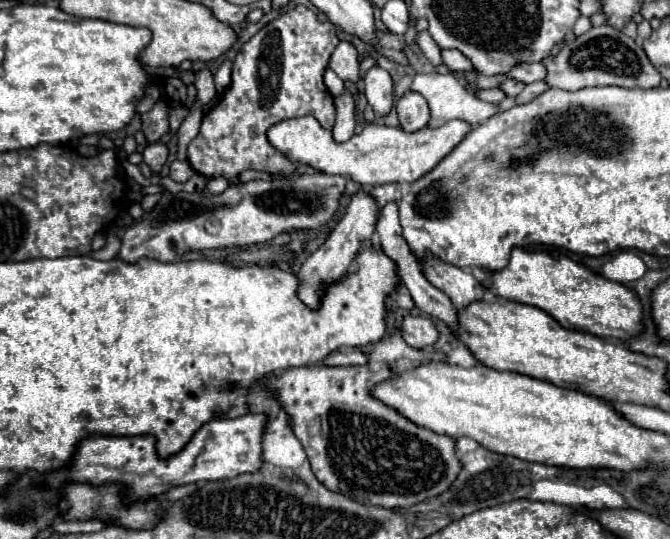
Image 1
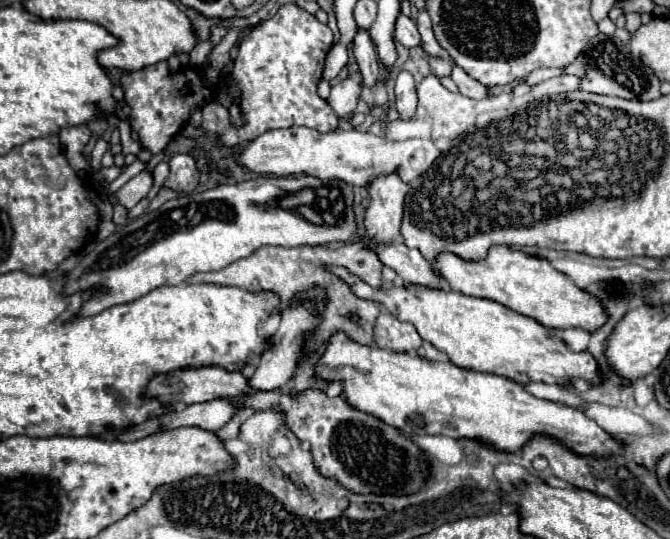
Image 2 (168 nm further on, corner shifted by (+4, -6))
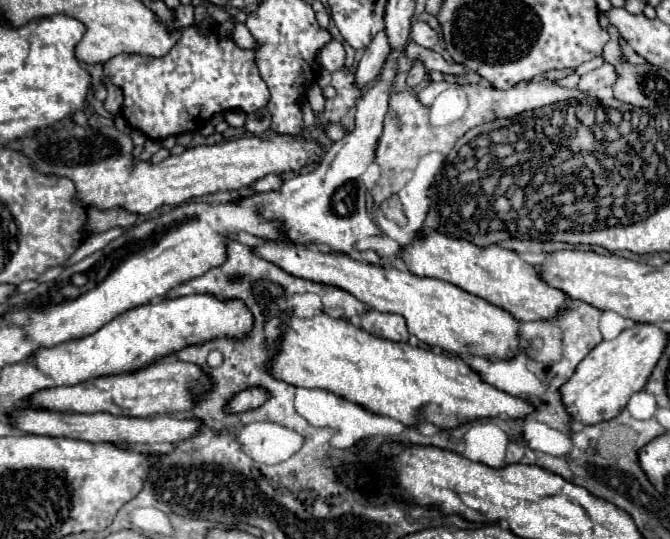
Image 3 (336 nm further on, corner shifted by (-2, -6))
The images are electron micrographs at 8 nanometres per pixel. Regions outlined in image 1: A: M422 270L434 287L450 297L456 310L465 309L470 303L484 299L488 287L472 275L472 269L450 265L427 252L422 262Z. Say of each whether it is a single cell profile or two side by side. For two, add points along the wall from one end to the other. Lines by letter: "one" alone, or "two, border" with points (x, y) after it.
A: one

